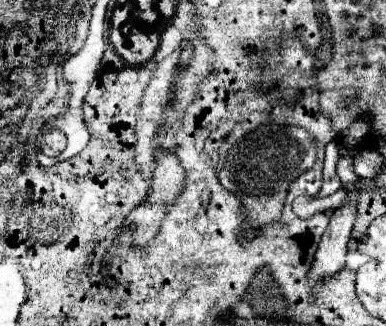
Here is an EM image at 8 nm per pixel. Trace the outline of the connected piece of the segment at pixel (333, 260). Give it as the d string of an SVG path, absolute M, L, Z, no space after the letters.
M344 187L348 191L348 201L344 207L336 209L330 225L326 227L322 241L318 243L312 267L308 271L308 283L314 287L318 283L324 283L326 279L334 277L346 267L346 255L348 255L348 239L356 217L356 203L358 203L358 191L352 187Z

